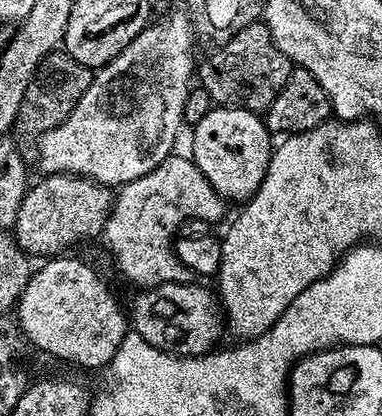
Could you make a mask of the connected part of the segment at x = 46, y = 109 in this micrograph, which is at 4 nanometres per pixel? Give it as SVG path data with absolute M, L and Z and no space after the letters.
M56 49L42 58L34 73L33 79L27 85L26 93L16 112L16 126L22 127L32 137L40 137L63 120L75 109L79 97L93 84L94 68L75 61L64 49Z

